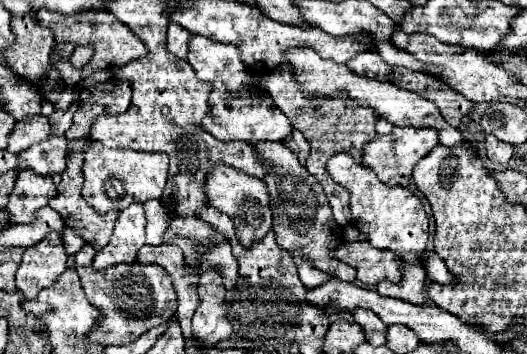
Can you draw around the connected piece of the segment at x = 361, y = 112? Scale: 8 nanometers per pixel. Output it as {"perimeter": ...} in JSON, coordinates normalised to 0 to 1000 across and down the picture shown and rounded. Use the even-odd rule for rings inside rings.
{"perimeter":[[[531,195],[531,201],[512,201],[505,212],[505,251],[512,263],[512,274],[520,280],[524,302],[550,336],[554,359],[565,364],[581,398],[588,404],[588,444],[581,449],[577,472],[584,477],[584,489],[592,489],[607,523],[619,540],[619,556],[626,568],[634,619],[645,641],[660,641],[668,630],[664,613],[664,590],[660,590],[660,545],[653,545],[653,534],[645,534],[645,523],[638,523],[630,511],[630,500],[619,483],[619,455],[630,438],[641,432],[660,432],[668,444],[676,444],[683,460],[683,432],[687,415],[713,387],[710,353],[717,342],[713,325],[706,325],[706,314],[698,302],[687,297],[668,297],[668,285],[653,285],[653,274],[630,274],[622,285],[584,285],[573,263],[569,246],[562,240],[562,218],[554,218],[554,206],[546,206],[546,195]]]}

